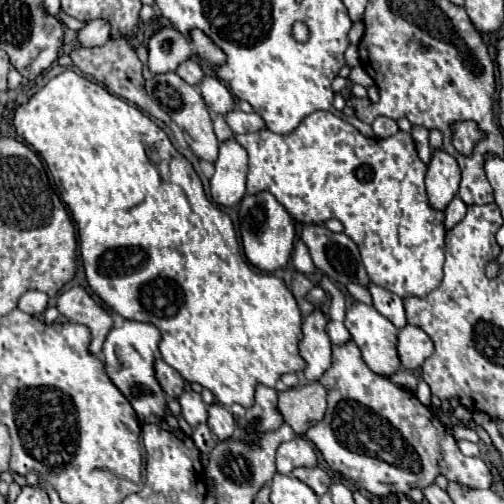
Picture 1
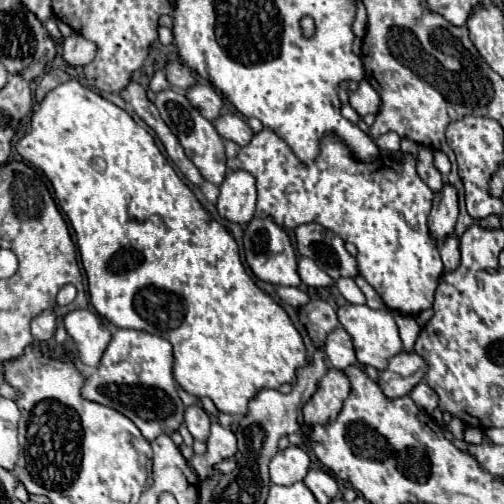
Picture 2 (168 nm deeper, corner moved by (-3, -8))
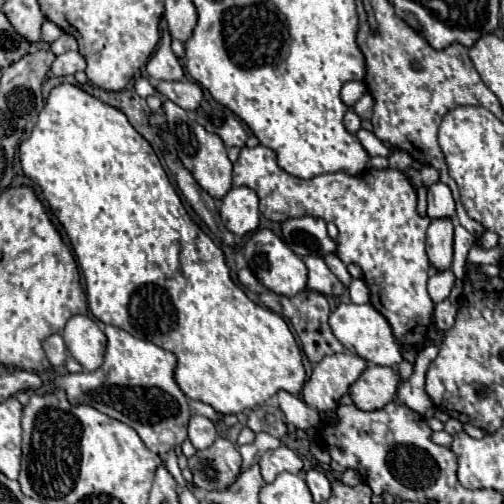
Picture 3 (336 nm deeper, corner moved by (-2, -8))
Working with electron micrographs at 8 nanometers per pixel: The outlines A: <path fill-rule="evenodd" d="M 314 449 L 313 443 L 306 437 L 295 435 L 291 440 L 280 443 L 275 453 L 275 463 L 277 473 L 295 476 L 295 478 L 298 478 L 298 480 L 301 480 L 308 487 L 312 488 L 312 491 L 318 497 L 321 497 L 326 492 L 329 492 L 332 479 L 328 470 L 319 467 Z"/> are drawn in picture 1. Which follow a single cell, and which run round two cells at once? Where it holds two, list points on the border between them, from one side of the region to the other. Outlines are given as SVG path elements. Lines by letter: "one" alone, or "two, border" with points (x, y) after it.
A: two, border (318, 467), (299, 466), (291, 474)

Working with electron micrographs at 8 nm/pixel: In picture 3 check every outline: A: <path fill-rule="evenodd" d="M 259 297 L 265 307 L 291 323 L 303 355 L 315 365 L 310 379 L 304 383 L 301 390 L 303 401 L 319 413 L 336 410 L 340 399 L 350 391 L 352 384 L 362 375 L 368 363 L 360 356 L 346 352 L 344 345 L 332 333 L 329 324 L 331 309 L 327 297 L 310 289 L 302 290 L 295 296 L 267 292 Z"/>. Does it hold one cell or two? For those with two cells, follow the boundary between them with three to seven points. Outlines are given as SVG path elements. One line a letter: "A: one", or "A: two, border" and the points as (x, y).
A: two, border (345, 352), (341, 351), (326, 355), (315, 365)

